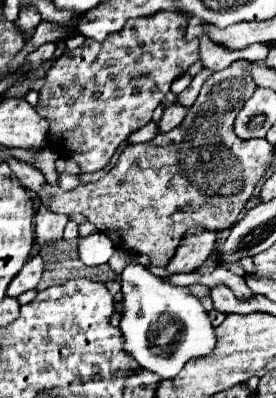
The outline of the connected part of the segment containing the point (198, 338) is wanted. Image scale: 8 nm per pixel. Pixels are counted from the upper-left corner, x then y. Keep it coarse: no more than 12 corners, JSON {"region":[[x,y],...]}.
{"region":[[141,264],[120,274],[125,350],[175,378],[211,354],[199,298]]}

